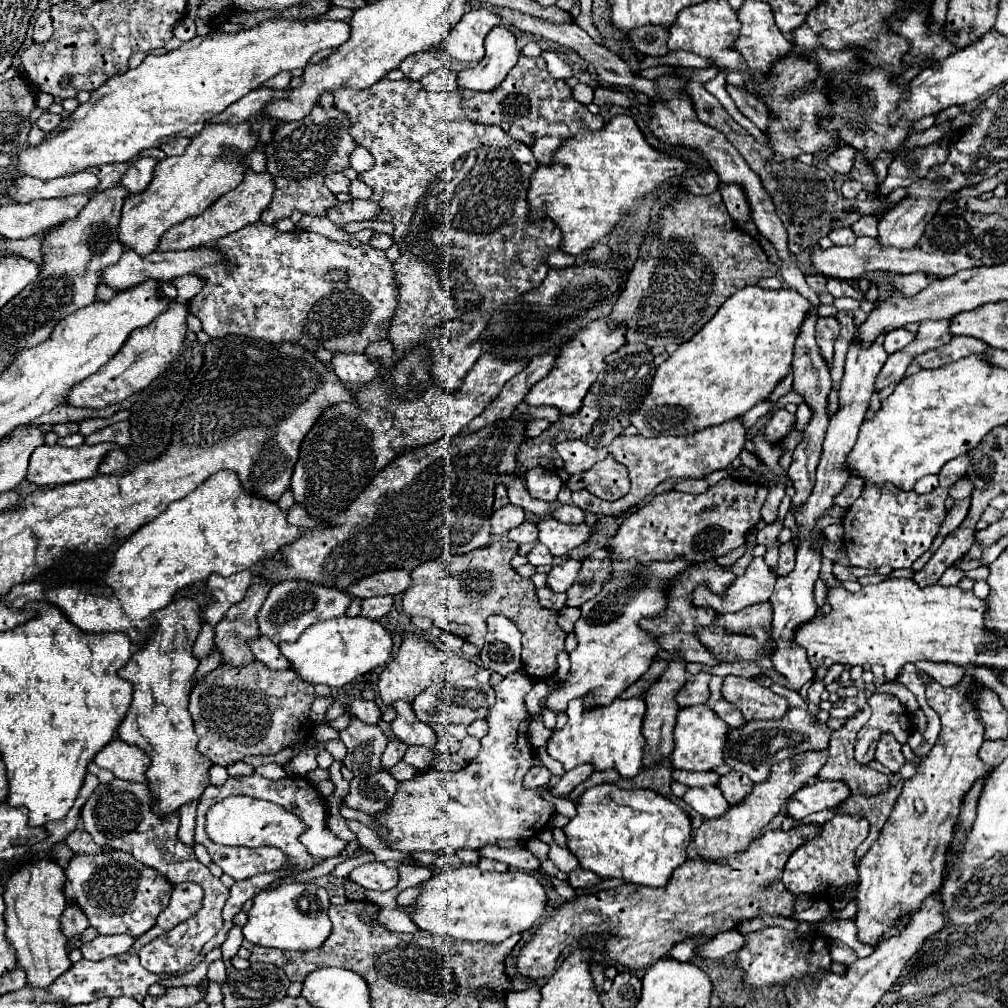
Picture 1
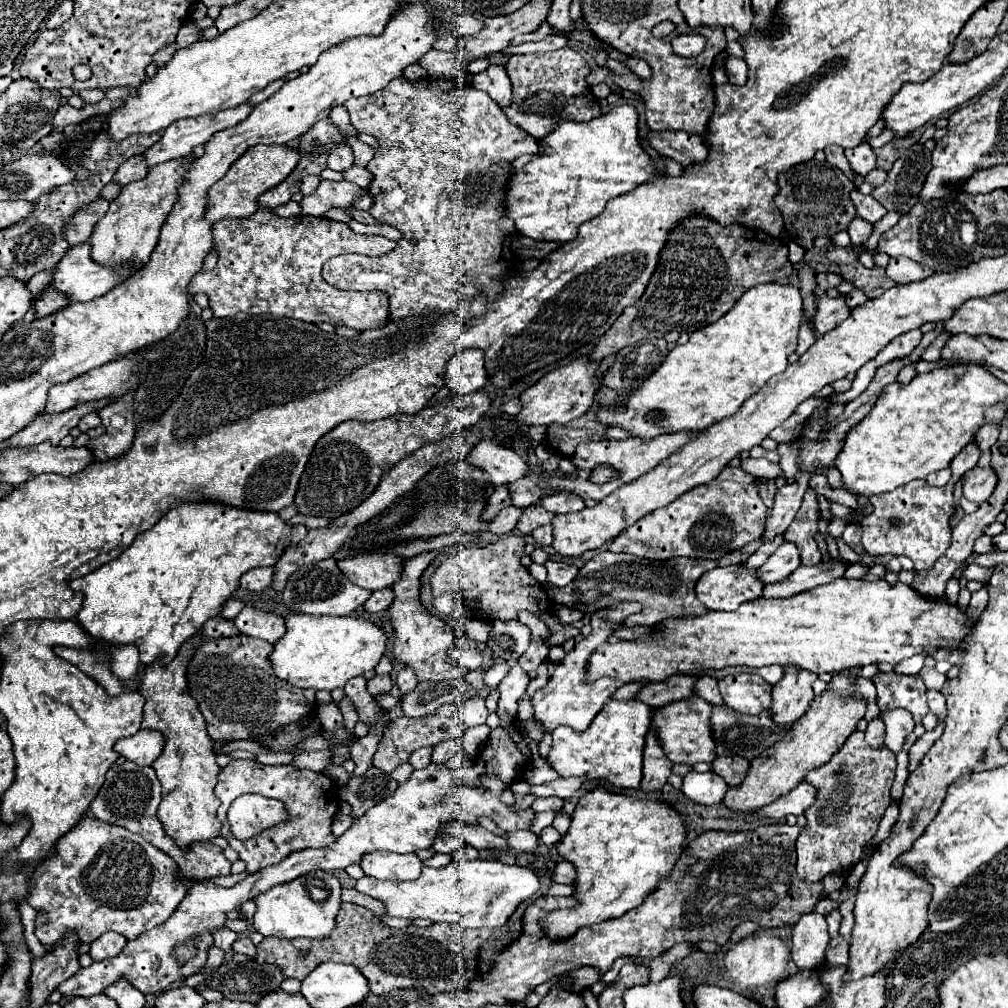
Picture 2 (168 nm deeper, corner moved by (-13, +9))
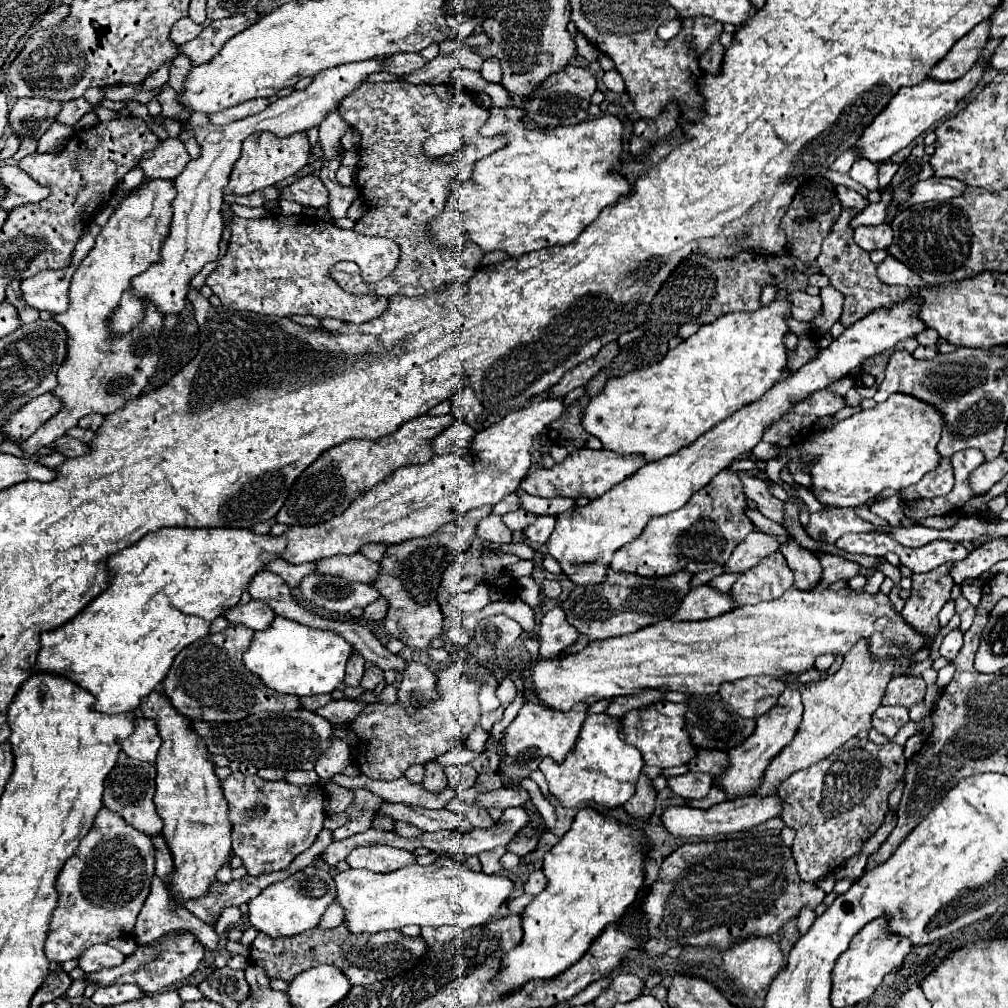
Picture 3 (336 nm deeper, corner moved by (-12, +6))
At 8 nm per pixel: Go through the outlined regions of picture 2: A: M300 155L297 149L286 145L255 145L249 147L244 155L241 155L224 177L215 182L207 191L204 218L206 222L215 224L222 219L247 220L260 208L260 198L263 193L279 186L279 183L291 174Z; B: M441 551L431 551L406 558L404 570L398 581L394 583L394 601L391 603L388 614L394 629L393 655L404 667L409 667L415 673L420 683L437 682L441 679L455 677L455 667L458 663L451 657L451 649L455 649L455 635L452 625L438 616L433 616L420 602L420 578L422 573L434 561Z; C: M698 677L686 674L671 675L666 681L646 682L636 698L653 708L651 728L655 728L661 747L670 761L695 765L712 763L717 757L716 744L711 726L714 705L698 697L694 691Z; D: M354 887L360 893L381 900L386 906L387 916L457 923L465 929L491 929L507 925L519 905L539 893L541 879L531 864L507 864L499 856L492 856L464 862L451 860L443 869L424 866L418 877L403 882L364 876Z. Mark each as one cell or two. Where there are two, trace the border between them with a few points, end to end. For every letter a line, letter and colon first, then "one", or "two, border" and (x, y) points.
A: one
B: one
C: two, border (695, 694), (668, 702), (663, 706), (653, 709)
D: one

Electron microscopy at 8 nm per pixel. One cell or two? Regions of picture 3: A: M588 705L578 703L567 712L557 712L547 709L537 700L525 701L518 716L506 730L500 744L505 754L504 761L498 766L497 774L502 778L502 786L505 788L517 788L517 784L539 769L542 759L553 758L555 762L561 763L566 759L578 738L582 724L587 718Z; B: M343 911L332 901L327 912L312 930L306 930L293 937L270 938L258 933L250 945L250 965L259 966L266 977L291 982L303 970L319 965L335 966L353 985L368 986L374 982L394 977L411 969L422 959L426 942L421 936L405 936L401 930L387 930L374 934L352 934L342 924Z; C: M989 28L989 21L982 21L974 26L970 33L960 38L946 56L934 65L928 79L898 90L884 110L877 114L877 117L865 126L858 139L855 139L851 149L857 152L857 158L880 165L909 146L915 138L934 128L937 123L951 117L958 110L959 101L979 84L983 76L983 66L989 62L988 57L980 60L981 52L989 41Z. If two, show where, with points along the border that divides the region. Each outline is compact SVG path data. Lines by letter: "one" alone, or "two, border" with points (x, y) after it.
A: one
B: two, border (342, 924), (326, 929), (315, 928)
C: two, border (979, 60), (957, 79), (951, 81), (928, 79)

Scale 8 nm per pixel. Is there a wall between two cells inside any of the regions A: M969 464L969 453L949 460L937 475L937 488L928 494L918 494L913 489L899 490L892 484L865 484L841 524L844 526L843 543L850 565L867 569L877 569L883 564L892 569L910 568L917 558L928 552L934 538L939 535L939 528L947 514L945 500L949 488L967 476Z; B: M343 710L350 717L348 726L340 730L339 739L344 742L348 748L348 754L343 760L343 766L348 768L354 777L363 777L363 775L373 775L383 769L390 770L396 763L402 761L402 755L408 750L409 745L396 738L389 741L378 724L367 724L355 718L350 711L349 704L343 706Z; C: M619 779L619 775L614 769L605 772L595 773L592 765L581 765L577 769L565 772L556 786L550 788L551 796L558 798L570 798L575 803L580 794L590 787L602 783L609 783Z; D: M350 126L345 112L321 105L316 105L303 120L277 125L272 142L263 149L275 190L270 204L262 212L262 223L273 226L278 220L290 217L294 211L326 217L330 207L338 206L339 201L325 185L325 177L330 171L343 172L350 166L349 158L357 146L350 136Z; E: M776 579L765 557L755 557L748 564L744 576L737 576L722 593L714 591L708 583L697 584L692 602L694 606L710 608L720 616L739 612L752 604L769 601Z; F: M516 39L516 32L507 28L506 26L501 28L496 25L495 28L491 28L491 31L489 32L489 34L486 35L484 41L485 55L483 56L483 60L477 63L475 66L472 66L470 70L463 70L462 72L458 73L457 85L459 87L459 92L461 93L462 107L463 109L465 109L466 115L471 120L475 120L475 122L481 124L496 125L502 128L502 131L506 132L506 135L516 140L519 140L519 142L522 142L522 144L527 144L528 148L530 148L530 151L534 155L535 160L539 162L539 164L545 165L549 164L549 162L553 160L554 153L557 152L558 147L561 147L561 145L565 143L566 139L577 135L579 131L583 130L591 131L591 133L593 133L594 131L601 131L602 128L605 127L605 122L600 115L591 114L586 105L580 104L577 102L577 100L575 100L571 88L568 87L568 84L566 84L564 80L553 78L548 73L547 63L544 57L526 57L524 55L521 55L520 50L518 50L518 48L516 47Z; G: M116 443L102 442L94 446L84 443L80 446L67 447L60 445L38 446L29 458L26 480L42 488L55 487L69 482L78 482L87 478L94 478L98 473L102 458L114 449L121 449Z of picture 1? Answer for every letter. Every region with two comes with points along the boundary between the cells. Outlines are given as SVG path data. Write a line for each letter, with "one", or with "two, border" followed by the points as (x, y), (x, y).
A: one
B: two, border (388, 740), (380, 757), (380, 767), (382, 769)
C: two, border (594, 773), (586, 778), (569, 797)
D: one
E: one
F: two, border (521, 55), (493, 90), (459, 89)
G: one

